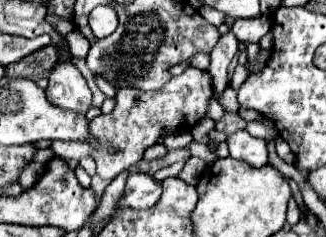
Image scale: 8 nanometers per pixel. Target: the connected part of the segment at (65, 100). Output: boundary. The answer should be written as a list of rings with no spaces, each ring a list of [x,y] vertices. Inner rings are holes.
[[[65,36],[57,44],[57,48],[61,50],[61,60],[49,76],[49,86],[45,88],[45,96],[57,108],[73,110],[77,114],[87,114],[93,96],[81,72],[67,60],[67,54],[63,52],[63,48],[67,48]]]

